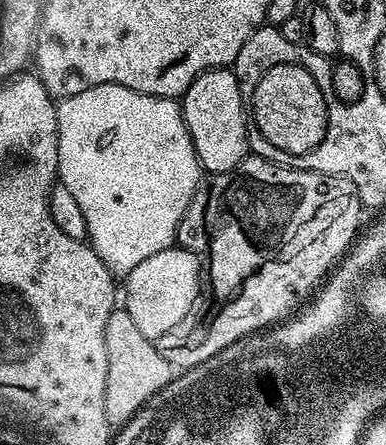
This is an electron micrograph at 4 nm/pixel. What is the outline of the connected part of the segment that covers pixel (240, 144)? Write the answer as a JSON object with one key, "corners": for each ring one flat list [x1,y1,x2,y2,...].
{"corners":[[232,68,209,69,206,73,199,74,191,83,191,87,187,87,179,104,185,120,185,130,191,135,191,143,195,147,194,155,199,159,202,170,206,174,231,171,244,157,250,156,249,136,245,122,247,107,241,98,241,88]]}

